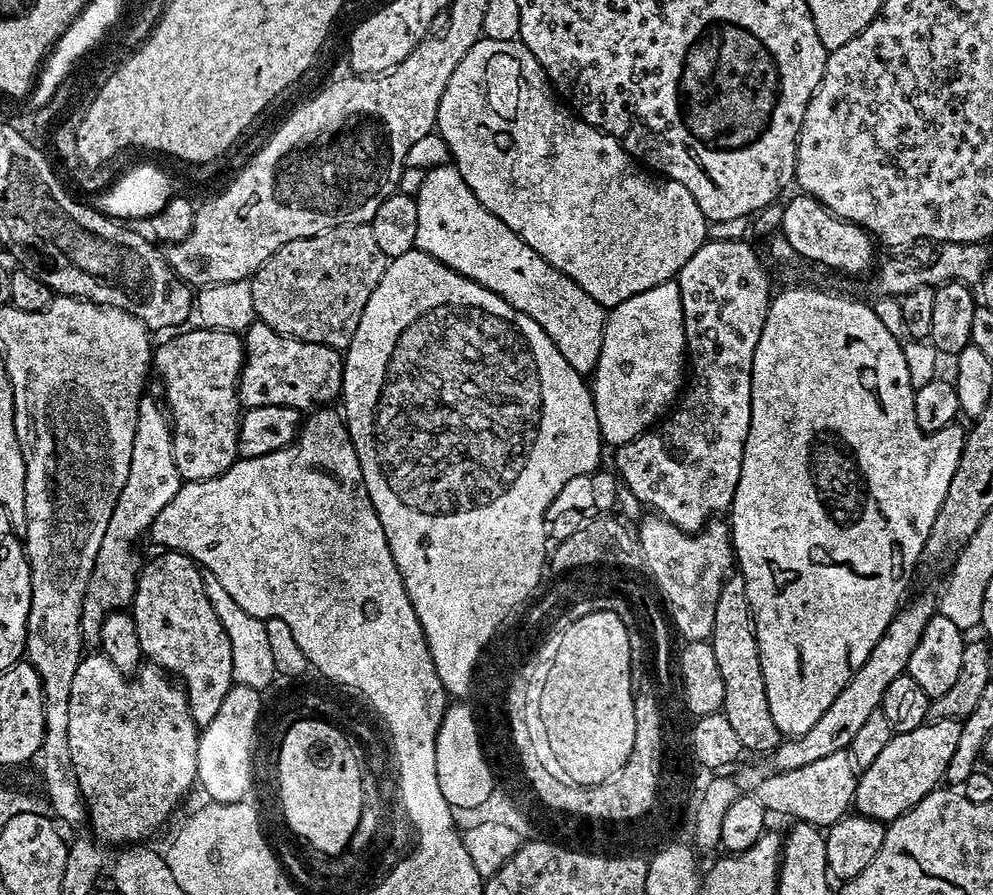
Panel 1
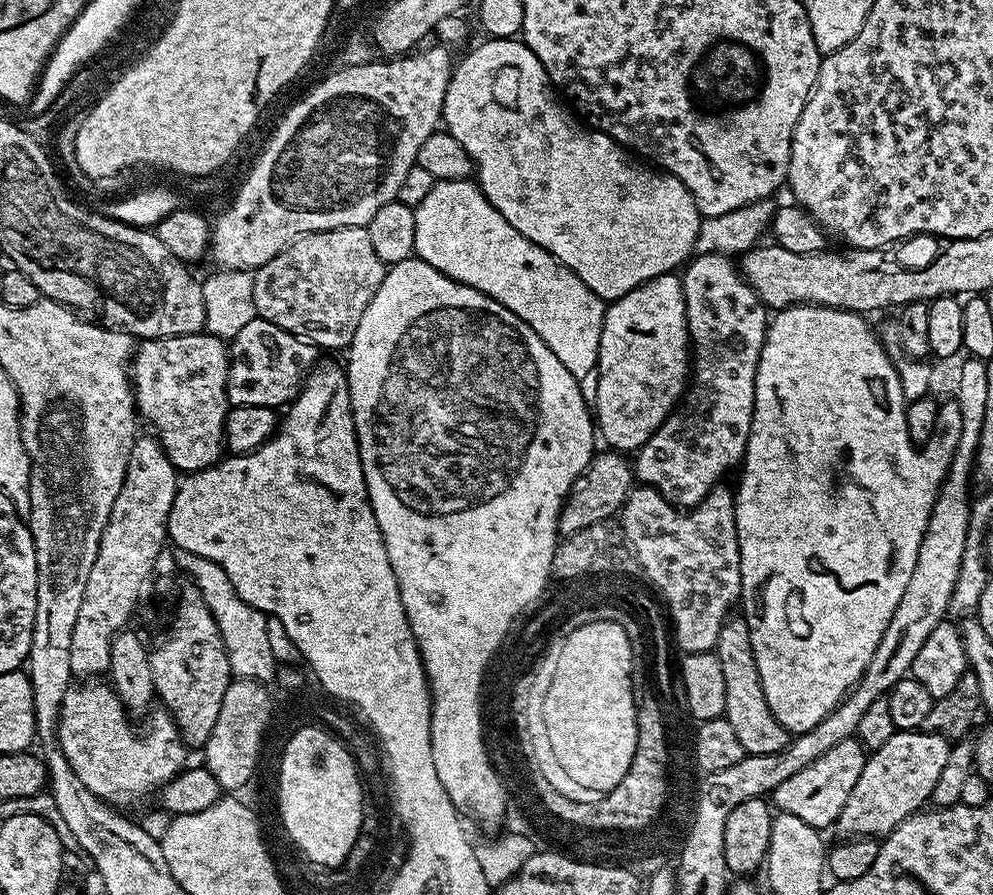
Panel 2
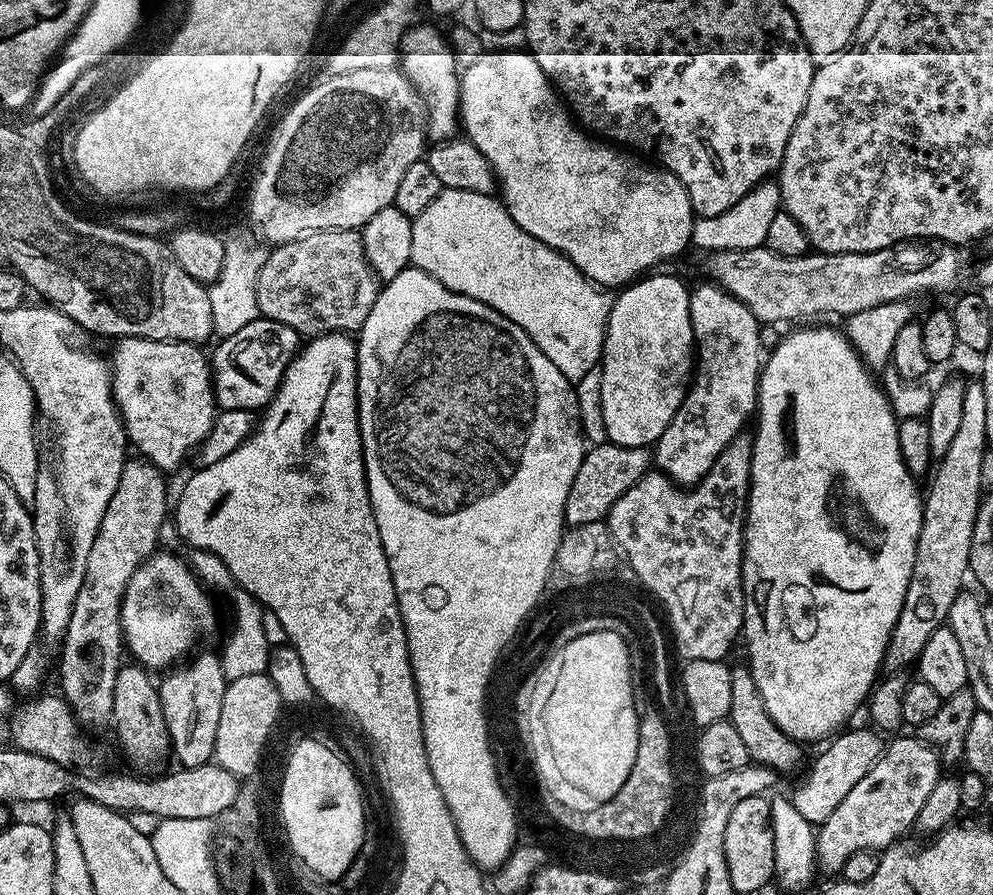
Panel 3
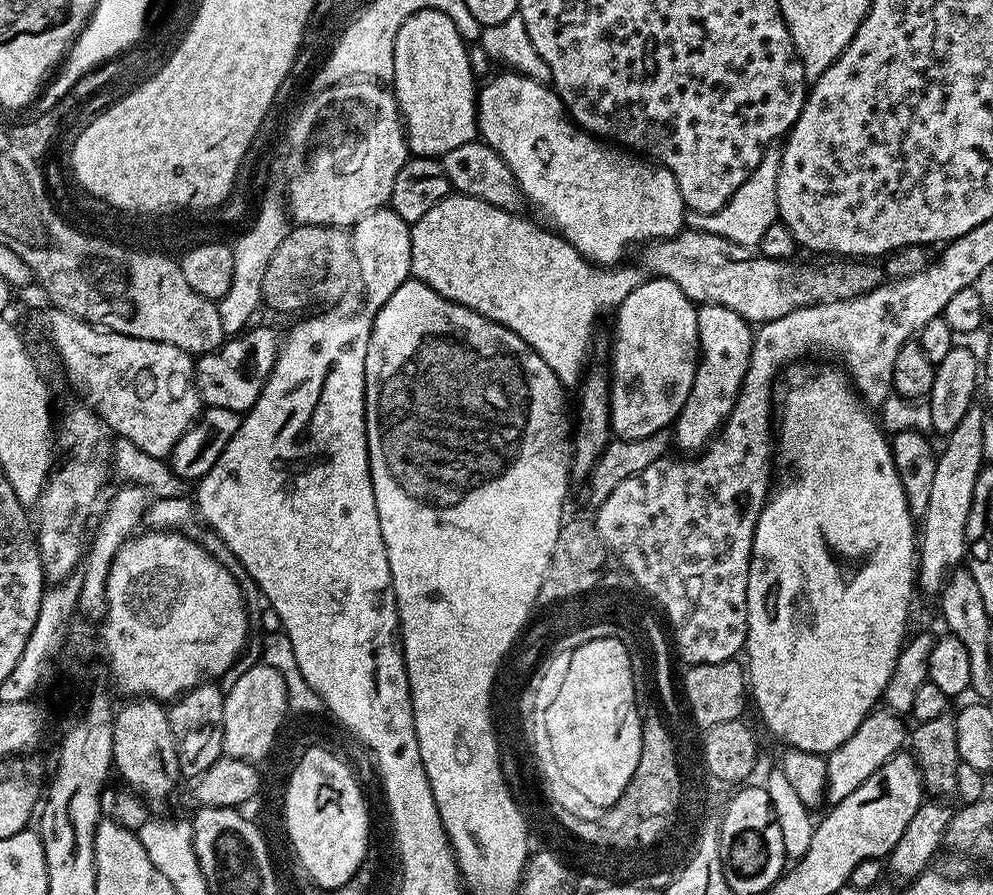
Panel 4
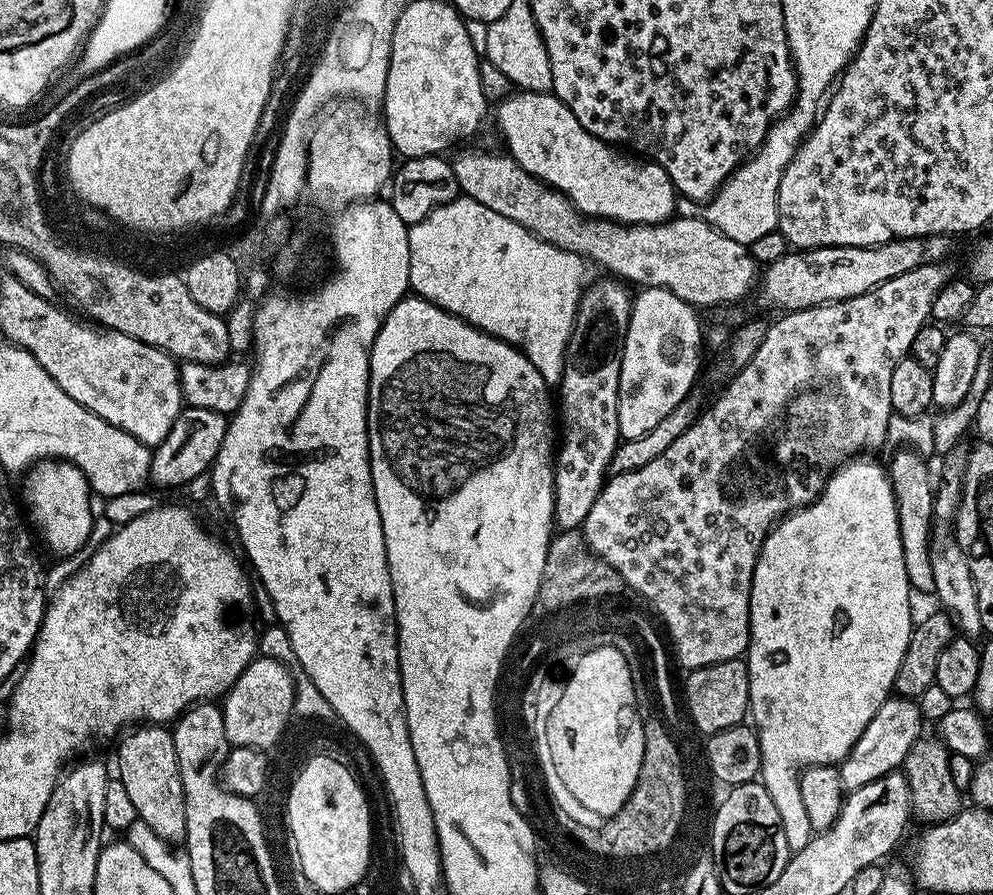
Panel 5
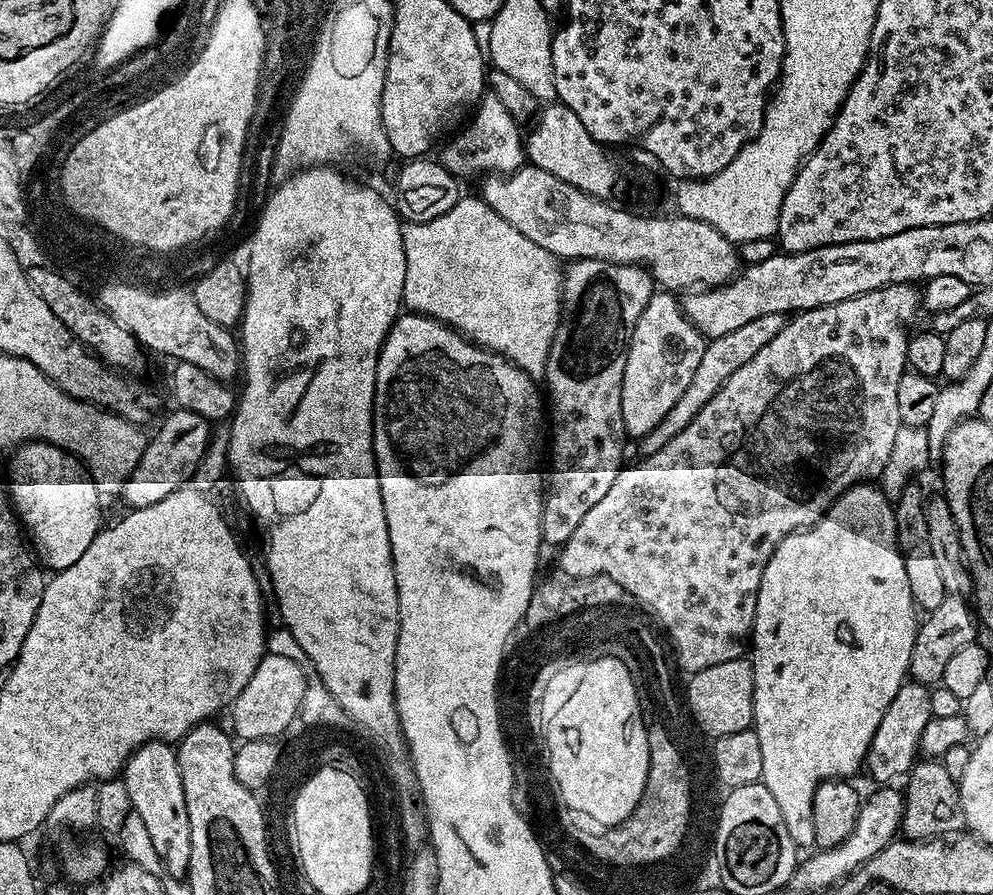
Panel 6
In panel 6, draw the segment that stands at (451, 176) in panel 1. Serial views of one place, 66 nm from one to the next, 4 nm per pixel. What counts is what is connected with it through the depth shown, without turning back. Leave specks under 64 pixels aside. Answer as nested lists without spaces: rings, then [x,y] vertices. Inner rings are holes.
[[[461,195],[460,201],[446,214],[430,218],[430,222],[405,223],[406,282],[403,307],[408,312],[432,316],[449,328],[455,328],[472,343],[505,356],[531,380],[543,381],[548,351],[560,325],[562,315],[562,264],[542,246],[518,234],[506,218],[498,218],[486,202],[475,195]]]

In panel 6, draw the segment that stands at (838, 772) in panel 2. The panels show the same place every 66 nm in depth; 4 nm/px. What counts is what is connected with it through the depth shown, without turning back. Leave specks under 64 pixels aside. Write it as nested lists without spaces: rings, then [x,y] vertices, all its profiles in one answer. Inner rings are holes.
[[[909,679],[894,694],[894,702],[886,706],[886,714],[882,714],[882,722],[878,722],[878,730],[874,730],[874,738],[868,743],[866,772],[869,772],[880,786],[888,786],[899,778],[907,777],[912,765],[918,759],[918,747],[922,732],[933,714],[930,710],[929,685],[919,684]]]

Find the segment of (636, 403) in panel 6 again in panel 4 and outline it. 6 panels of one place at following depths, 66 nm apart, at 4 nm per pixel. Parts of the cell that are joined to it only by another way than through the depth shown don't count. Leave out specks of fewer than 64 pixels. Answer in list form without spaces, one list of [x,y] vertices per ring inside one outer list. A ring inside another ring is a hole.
[[[659,278],[645,279],[633,292],[625,298],[615,309],[616,315],[616,341],[612,344],[612,372],[610,371],[610,399],[612,401],[612,431],[619,439],[633,440],[634,438],[646,438],[655,432],[663,432],[675,421],[676,415],[682,410],[686,398],[690,394],[690,386],[694,382],[696,365],[700,359],[700,343],[698,342],[698,308],[692,303],[674,282]]]

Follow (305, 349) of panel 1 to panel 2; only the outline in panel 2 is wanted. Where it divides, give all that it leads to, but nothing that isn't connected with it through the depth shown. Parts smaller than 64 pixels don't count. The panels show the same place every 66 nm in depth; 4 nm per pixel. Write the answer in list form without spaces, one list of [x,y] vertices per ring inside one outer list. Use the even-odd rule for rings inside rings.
[[[259,318],[247,322],[230,340],[228,349],[226,390],[229,405],[232,408],[266,406],[283,409],[296,399],[309,372],[316,367],[321,356],[321,349],[315,344],[298,339],[294,334],[282,330],[282,326],[274,326],[274,322]]]

